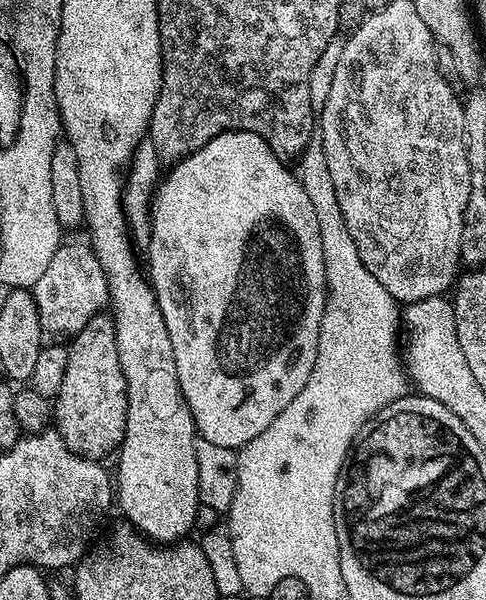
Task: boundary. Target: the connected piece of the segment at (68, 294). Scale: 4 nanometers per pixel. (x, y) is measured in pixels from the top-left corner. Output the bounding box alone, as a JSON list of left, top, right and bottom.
[32,244,111,339]

